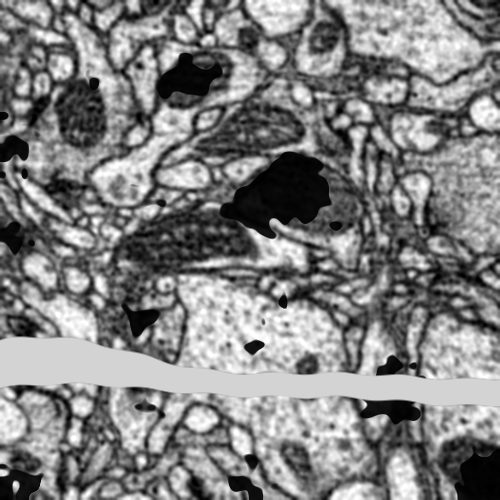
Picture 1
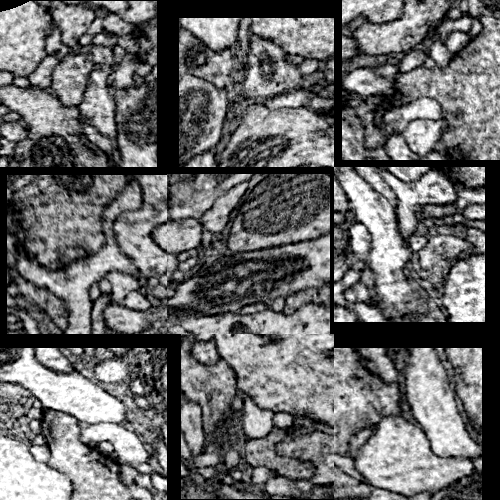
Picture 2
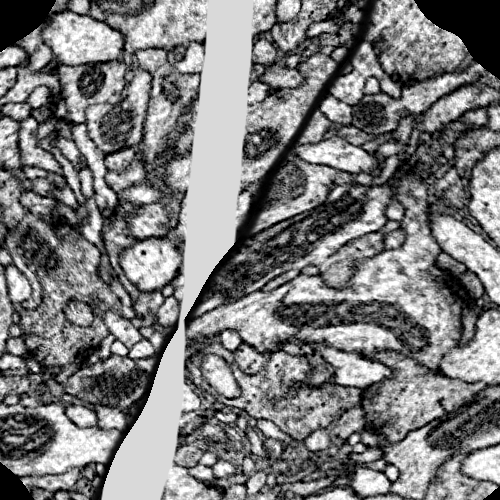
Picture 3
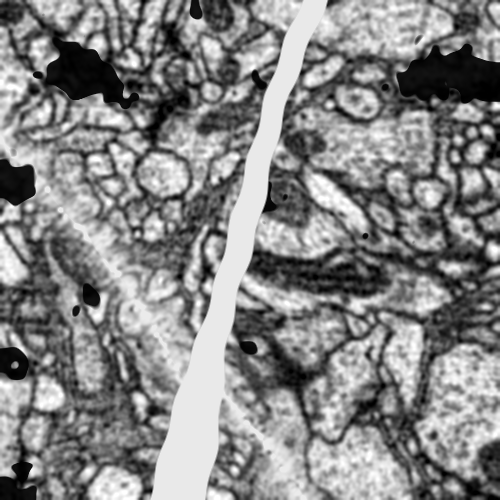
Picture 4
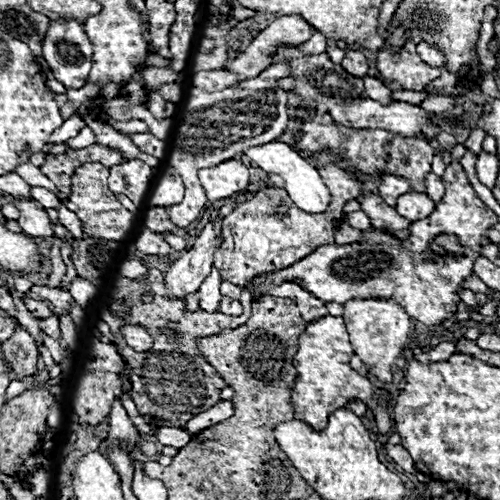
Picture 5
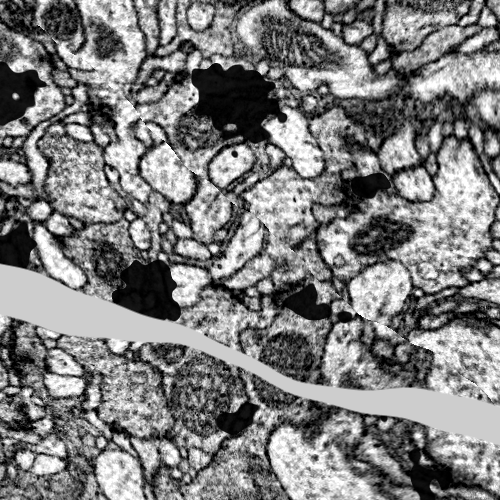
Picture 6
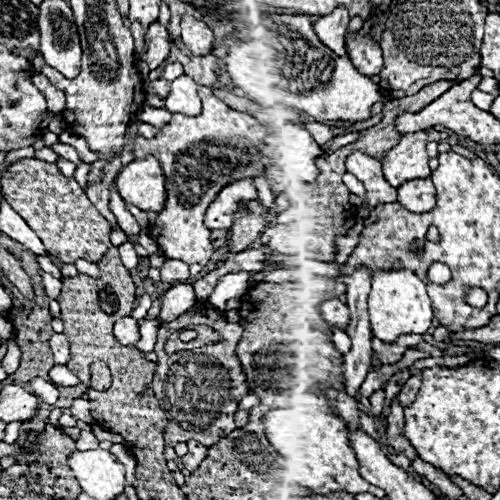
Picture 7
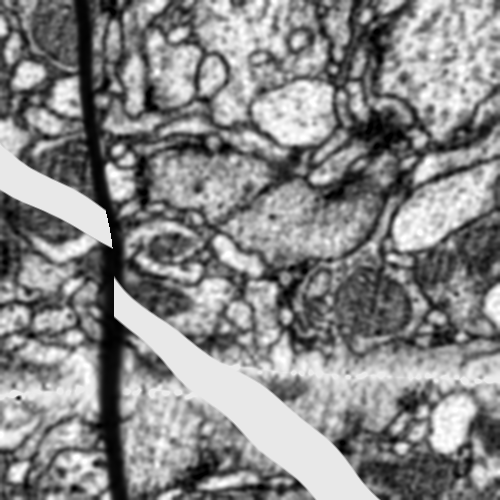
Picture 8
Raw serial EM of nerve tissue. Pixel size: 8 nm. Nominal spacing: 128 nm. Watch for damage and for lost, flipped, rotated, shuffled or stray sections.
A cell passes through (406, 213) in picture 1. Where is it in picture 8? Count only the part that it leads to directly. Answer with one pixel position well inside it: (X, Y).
(173, 76)

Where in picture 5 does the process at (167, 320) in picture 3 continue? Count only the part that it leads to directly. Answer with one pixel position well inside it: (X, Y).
(151, 244)

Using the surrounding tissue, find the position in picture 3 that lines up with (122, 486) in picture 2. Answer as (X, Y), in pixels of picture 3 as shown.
(240, 496)

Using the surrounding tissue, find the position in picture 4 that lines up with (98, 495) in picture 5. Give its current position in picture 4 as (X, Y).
(107, 496)

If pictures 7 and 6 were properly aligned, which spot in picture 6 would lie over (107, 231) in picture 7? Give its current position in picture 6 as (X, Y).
(120, 206)

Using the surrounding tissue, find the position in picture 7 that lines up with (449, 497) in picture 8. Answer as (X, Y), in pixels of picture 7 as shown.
(16, 468)

